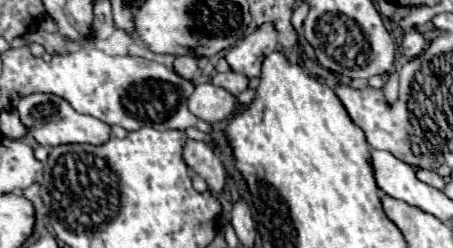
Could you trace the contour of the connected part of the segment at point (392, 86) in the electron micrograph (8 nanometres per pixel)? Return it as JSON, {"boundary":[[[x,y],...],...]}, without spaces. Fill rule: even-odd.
{"boundary":[[[392,71],[388,75],[388,81],[384,85],[384,97],[388,101],[388,105],[394,105],[394,101],[398,99],[398,73]]]}

